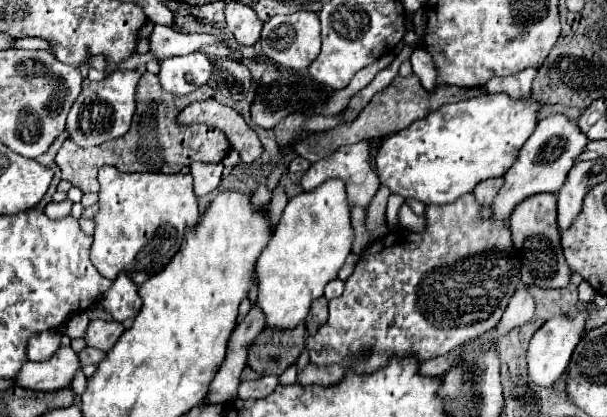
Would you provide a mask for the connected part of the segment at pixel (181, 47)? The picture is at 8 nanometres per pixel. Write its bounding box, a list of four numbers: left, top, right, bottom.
[148,25,222,61]

